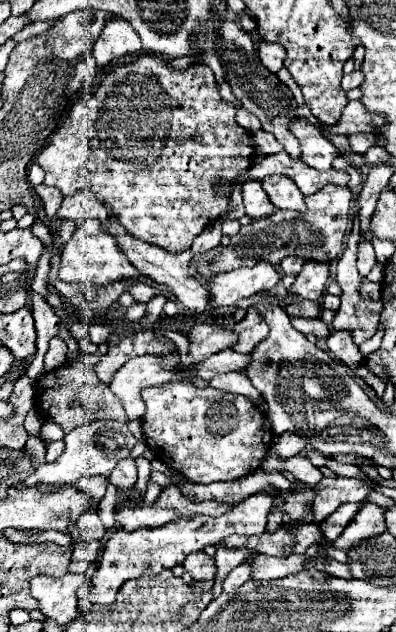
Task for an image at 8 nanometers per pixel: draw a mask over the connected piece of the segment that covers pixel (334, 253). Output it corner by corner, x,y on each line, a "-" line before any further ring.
328,184
320,192
306,196
306,212
276,210
268,218
252,220
248,226
242,226
236,236
230,238
230,244
212,260
214,272
230,272
240,266
254,266
260,260
280,264
286,256
312,258
318,262
332,262
344,250
344,234
348,228
348,212
352,202
352,190
348,186

